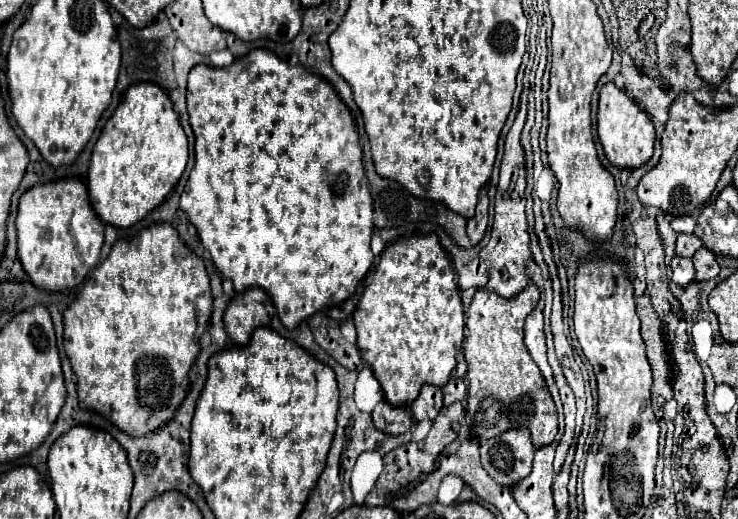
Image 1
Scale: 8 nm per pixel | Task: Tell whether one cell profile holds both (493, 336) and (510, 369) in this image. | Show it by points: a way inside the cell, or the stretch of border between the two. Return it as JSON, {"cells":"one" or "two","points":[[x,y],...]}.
{"cells":"one","points":[[499,353]]}

